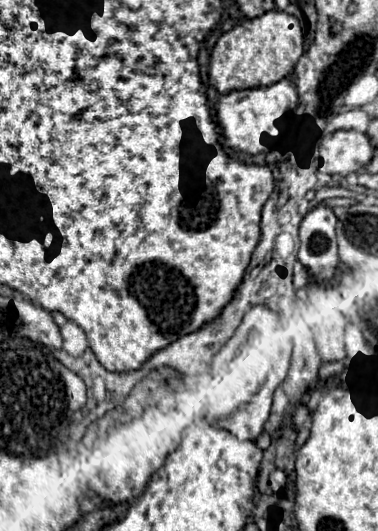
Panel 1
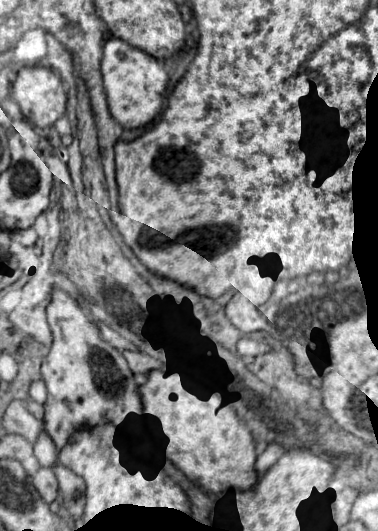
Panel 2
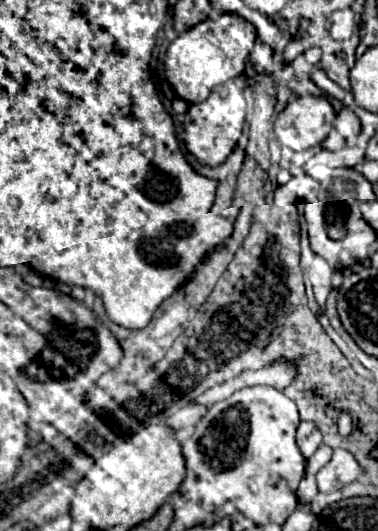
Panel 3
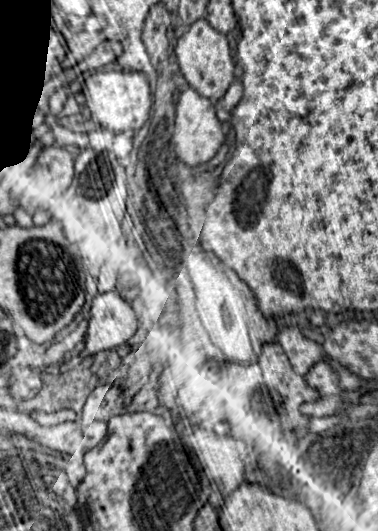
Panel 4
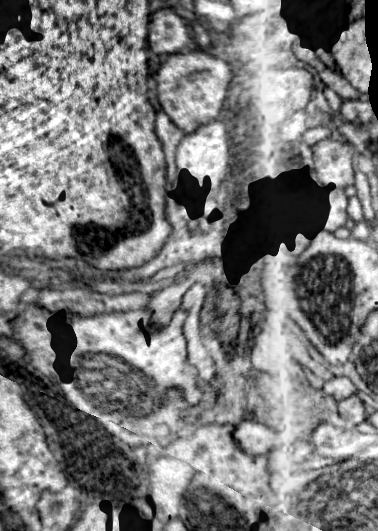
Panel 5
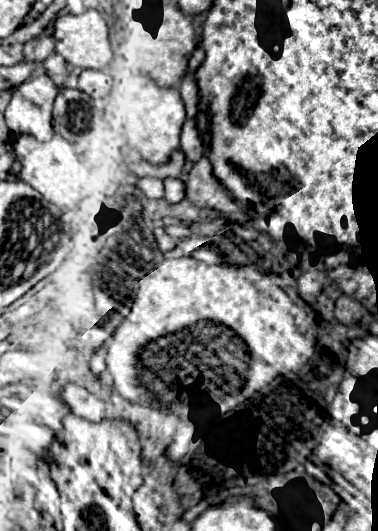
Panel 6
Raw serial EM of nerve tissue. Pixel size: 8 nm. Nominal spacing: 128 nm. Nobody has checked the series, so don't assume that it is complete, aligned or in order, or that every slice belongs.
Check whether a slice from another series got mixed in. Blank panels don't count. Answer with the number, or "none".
none

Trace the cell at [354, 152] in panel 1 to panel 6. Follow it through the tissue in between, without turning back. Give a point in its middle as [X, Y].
[81, 40]

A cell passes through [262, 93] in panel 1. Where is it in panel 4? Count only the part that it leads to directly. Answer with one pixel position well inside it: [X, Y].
[196, 134]

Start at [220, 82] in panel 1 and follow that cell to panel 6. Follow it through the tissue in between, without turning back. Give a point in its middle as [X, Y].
[163, 42]

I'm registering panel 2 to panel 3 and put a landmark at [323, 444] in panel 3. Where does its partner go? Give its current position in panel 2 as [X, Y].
[24, 392]

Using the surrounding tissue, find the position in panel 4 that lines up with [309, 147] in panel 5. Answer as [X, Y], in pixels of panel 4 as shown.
[84, 151]

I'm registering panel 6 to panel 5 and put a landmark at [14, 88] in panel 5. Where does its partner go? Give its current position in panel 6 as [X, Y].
[365, 56]

